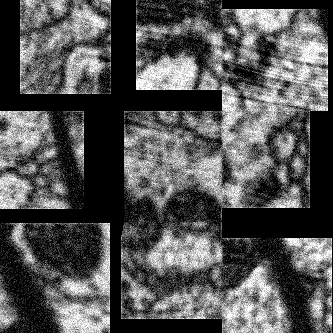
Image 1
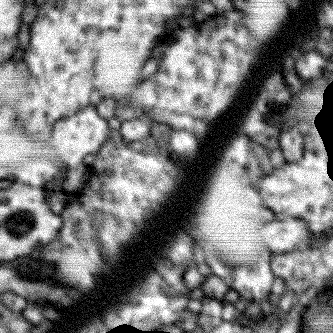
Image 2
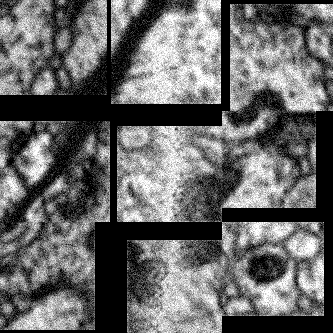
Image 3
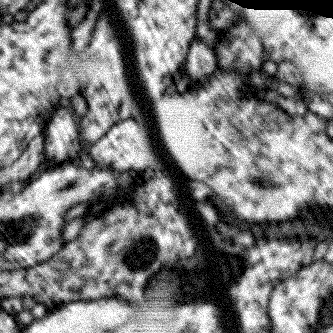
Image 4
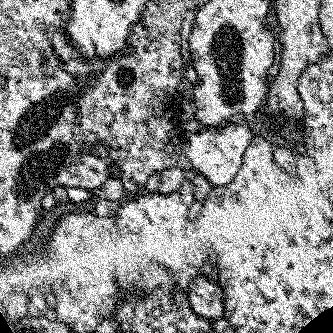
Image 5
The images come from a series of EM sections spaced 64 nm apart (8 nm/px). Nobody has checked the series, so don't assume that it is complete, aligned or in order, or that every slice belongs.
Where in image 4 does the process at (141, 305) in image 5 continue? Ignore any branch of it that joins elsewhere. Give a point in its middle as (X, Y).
(239, 49)

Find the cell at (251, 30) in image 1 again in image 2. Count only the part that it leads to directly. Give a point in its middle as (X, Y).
(81, 136)

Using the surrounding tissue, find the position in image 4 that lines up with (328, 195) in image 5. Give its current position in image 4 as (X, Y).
(89, 42)

